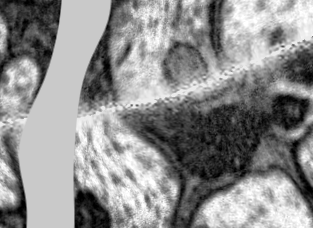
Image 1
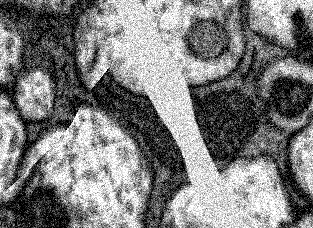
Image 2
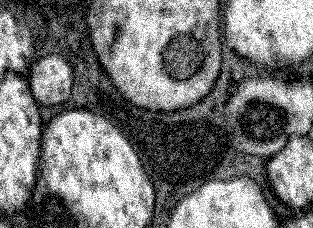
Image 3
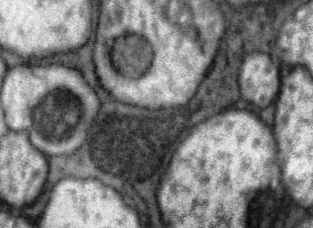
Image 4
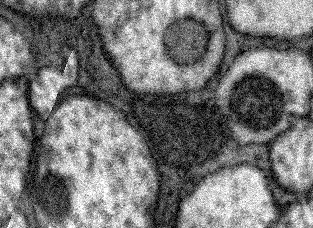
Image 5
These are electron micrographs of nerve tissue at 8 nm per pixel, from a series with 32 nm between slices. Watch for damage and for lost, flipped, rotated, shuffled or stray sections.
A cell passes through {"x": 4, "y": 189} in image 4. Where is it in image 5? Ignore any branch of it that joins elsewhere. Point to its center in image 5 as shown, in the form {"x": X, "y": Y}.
{"x": 296, "y": 156}

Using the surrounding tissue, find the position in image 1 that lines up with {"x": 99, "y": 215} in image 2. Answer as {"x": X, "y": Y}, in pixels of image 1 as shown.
{"x": 132, "y": 219}

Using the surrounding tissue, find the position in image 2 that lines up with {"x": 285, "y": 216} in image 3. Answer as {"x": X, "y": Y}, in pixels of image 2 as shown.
{"x": 300, "y": 207}

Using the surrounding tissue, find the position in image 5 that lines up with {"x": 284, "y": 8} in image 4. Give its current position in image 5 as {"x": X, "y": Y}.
{"x": 23, "y": 22}

